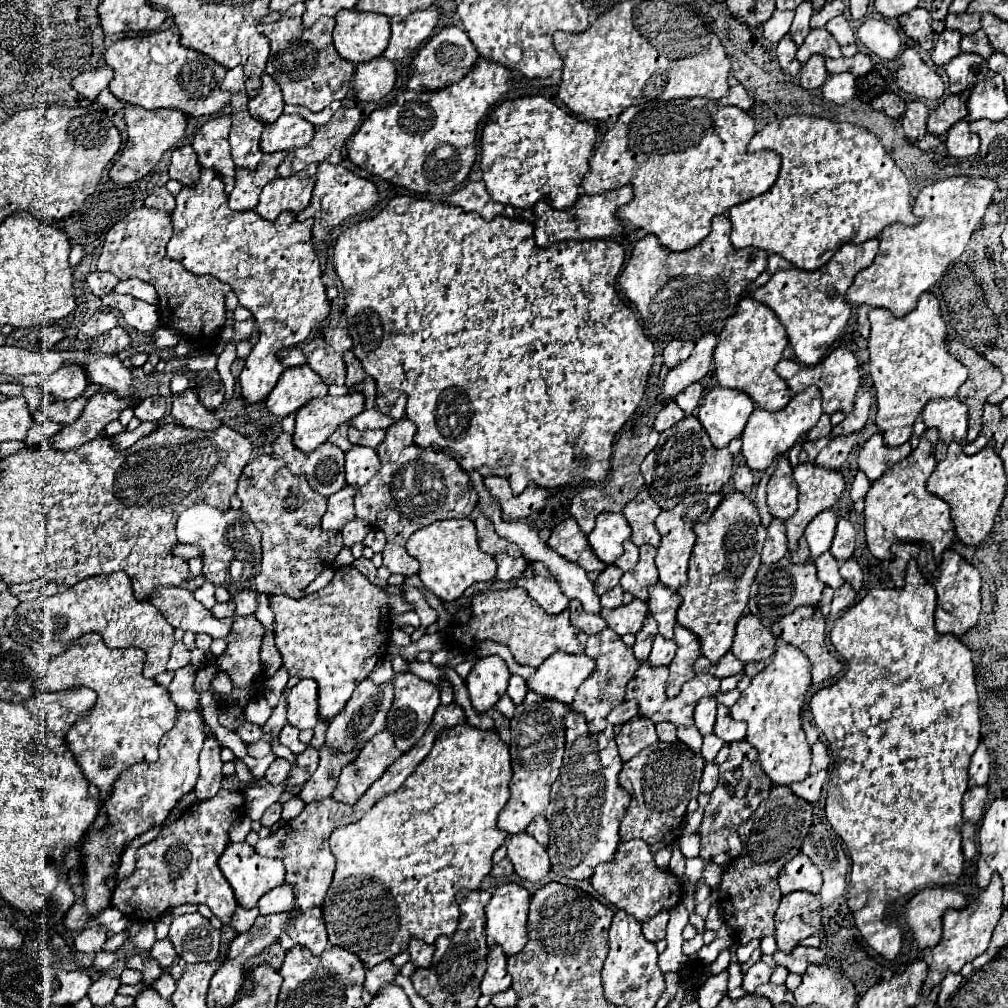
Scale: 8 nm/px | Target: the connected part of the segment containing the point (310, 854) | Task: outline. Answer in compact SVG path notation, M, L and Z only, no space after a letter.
M451 701L449 705L439 705L435 715L433 715L433 721L431 721L429 729L425 731L425 735L421 737L421 741L413 749L405 751L399 759L395 759L393 765L389 765L389 769L383 773L383 777L377 779L357 803L347 805L347 803L335 801L333 797L323 799L319 803L307 805L295 819L287 821L279 831L271 833L265 839L259 839L259 843L255 845L255 851L259 855L277 857L277 859L281 859L285 863L285 871L287 871L285 881L297 887L297 907L299 909L321 907L321 903L325 899L325 893L327 893L327 889L331 885L333 871L335 871L335 857L329 851L329 843L327 841L329 841L329 835L333 833L333 829L359 821L377 803L379 797L397 791L405 783L405 779L413 773L413 769L423 761L423 757L427 757L429 749L433 747L435 735L439 731L443 731L443 729L449 729L449 727L455 727L455 725L463 725L463 723L467 723L463 707L459 707L455 701Z

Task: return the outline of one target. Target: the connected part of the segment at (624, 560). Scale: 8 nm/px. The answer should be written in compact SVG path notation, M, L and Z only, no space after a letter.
M625 541L623 543L623 555L615 561L615 565L623 571L629 571L637 565L637 561L639 561L639 547L633 545L631 541Z

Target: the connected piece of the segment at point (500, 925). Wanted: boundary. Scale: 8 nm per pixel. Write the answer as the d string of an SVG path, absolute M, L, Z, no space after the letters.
M517 883L495 887L485 907L487 945L501 945L505 955L519 953L527 941L527 911L529 891Z

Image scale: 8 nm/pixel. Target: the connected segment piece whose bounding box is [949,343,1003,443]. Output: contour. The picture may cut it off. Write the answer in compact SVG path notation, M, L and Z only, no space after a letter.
M949 345L949 353L953 353L967 369L969 377L961 385L957 397L969 407L969 431L967 431L967 443L973 443L981 431L981 415L983 415L983 405L987 397L1001 387L1003 377L995 365L991 365L983 355L975 353L969 347L963 345Z

